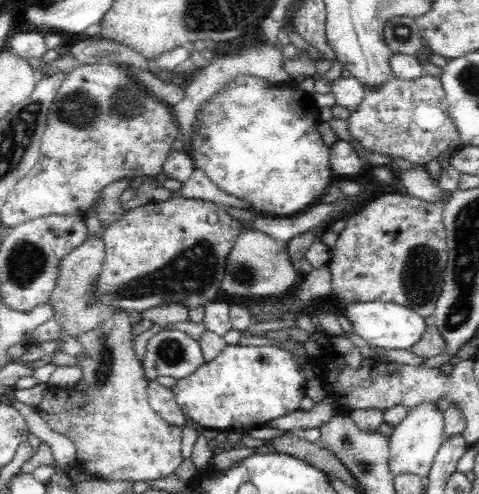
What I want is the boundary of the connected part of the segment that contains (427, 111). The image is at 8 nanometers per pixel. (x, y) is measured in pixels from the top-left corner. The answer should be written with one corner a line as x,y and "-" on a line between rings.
420,75
416,79
387,79
387,82
379,87
366,88
366,97
358,110
352,113
348,120
348,131
352,137
370,152
378,152
388,157
398,157
414,165
425,166
443,153
452,149
451,155
462,150
459,134
450,115
447,114
447,103
445,102
445,91
439,76

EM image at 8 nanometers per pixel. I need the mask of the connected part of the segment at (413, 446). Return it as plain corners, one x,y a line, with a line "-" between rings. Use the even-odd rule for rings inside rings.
422,402
416,408
407,410
406,416
396,424
389,437
389,465
395,474
417,474
428,478
437,450
445,440
445,422
443,410
436,402

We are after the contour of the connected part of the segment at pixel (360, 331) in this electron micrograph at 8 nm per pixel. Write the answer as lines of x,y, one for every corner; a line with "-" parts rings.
357,302
344,306
344,310
355,334
363,338
366,343
380,346
380,348
410,350
427,329
422,315
416,314
410,307
399,305
397,302

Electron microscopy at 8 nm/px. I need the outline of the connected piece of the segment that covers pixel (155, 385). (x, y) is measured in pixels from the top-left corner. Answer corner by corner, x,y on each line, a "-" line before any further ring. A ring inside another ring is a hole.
156,380
150,381
147,386
147,399
152,410
170,425
181,427
185,424
184,412
171,388
164,387

